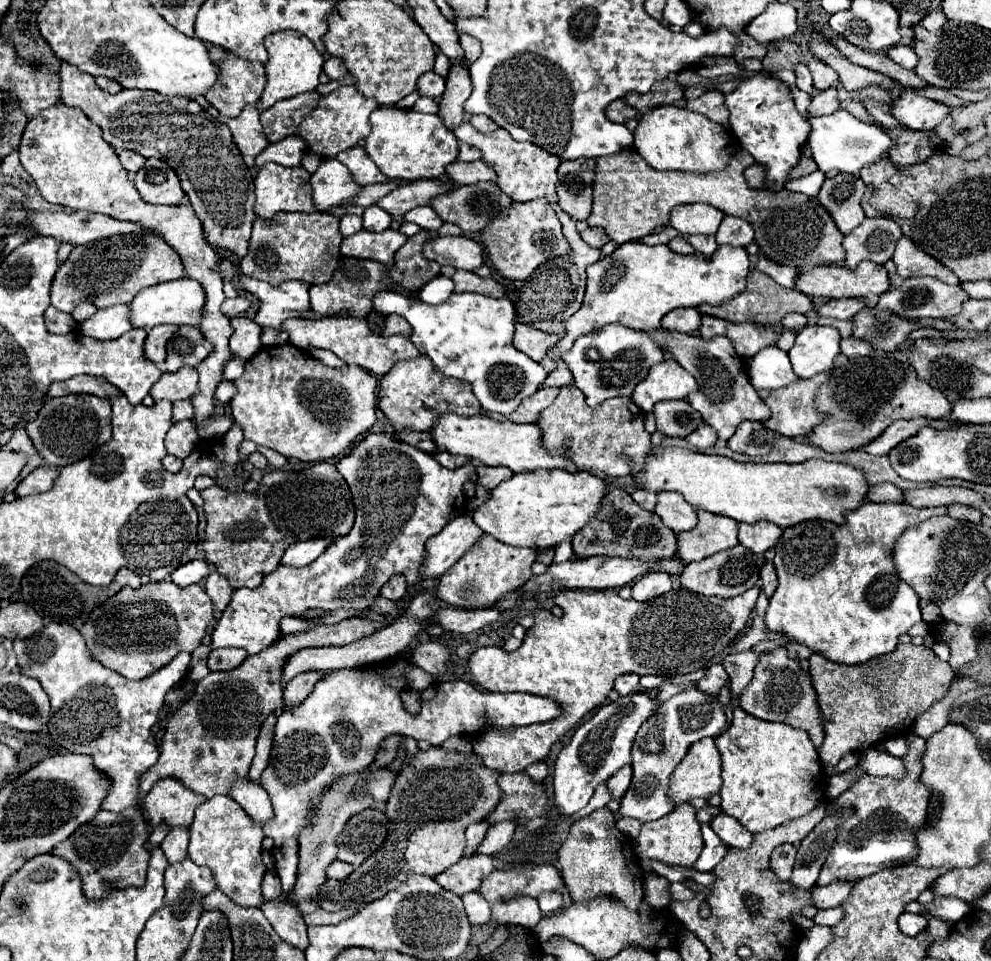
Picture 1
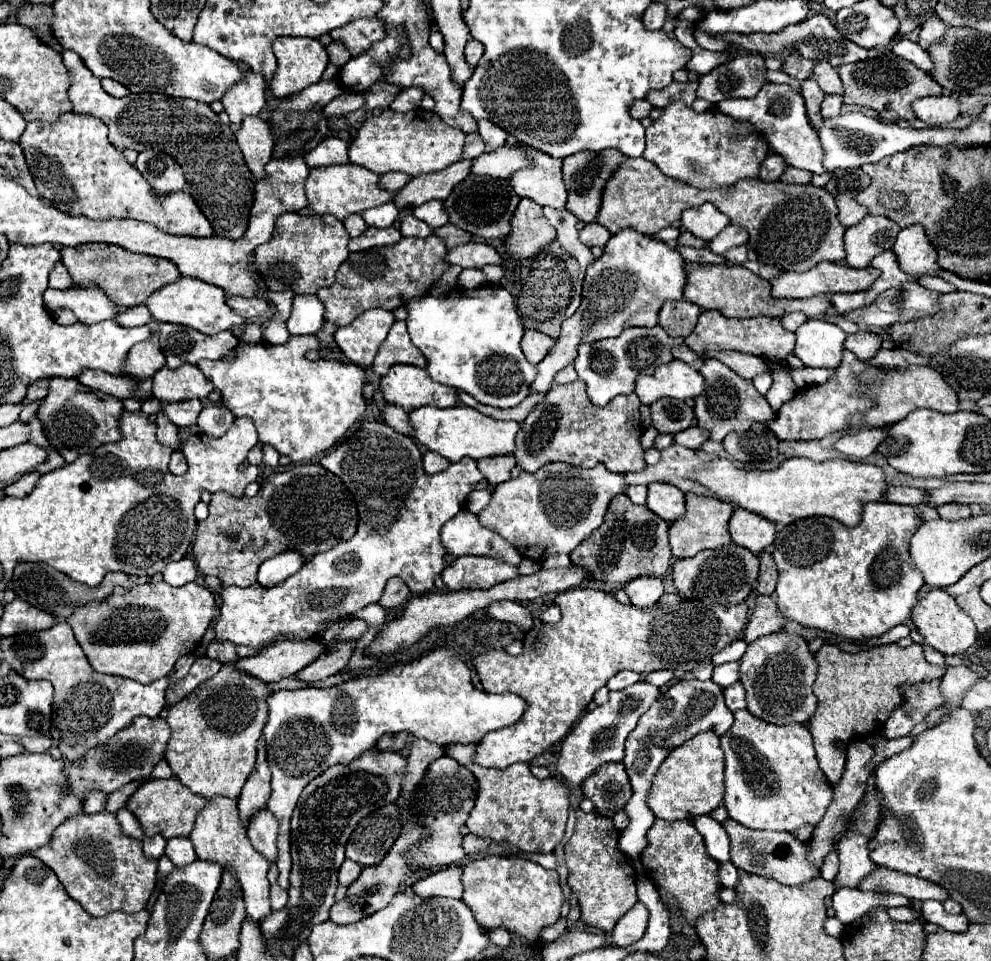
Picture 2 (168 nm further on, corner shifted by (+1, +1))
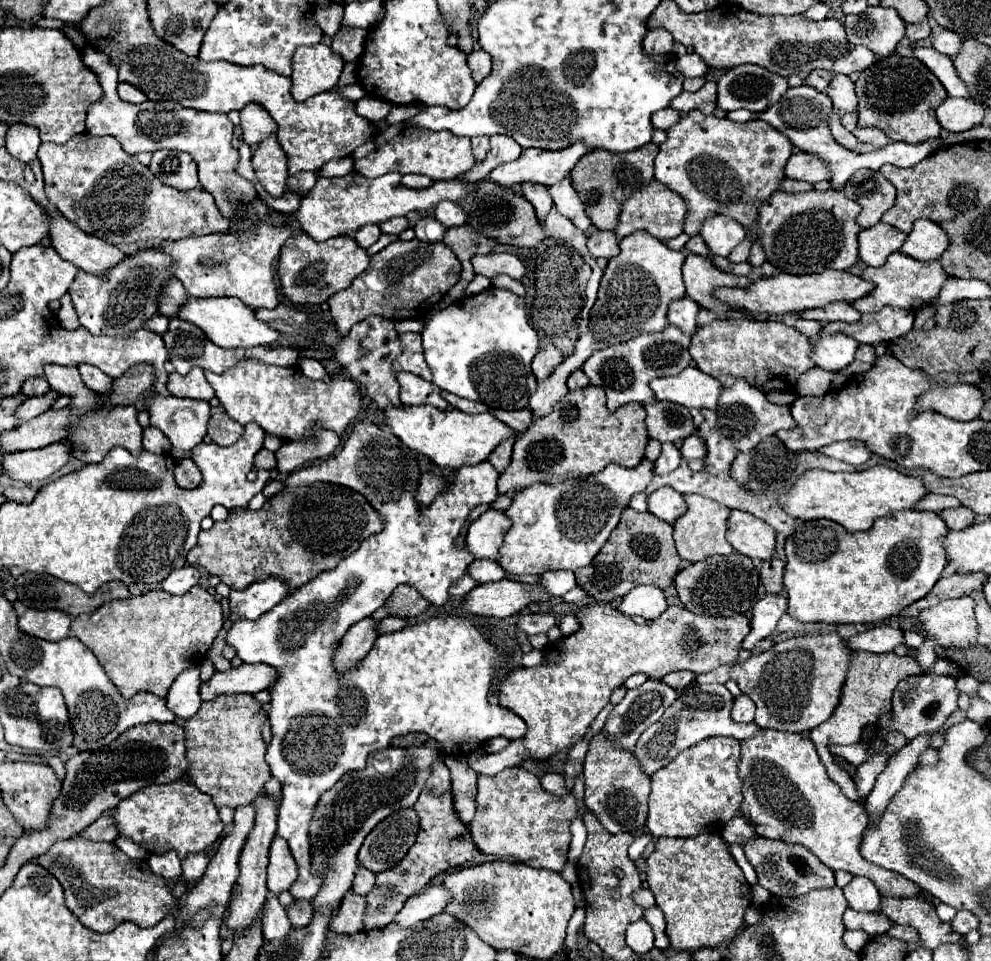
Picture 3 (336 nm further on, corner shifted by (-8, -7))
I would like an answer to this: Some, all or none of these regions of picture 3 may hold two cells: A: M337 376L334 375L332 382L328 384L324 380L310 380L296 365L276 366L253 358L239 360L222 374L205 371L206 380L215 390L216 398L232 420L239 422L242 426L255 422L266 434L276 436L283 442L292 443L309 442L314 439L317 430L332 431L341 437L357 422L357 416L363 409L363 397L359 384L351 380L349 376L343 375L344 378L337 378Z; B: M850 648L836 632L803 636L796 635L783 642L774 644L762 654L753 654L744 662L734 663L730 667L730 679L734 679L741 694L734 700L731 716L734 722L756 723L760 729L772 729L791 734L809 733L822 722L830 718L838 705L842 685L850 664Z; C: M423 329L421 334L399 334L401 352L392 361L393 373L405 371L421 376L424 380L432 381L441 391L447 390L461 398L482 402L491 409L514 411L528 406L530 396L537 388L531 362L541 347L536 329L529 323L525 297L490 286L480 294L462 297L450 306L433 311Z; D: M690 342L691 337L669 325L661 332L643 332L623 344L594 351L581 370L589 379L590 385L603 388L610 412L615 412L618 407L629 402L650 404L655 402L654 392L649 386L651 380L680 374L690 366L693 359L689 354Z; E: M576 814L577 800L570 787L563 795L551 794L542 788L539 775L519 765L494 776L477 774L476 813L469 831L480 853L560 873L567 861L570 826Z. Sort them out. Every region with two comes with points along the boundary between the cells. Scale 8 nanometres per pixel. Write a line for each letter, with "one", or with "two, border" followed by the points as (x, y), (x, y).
A: one
B: two, border (741, 693), (743, 692), (747, 695), (755, 705), (753, 720)
C: two, border (421, 334), (420, 340), (423, 356), (430, 370), (431, 380)
D: one
E: one

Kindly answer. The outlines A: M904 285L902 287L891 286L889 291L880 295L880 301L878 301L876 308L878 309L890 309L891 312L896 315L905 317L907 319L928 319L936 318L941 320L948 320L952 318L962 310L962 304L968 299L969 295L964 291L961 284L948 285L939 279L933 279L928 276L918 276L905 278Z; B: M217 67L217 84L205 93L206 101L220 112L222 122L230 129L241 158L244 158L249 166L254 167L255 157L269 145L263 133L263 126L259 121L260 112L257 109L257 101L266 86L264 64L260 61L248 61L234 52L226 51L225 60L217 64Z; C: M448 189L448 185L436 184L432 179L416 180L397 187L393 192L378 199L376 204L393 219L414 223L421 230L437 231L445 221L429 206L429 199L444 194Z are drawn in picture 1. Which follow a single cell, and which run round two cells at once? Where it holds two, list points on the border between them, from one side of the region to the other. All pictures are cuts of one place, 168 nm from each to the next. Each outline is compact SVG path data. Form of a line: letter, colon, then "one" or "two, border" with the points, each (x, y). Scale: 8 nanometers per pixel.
A: one
B: two, border (256, 106), (249, 103), (235, 116), (222, 119)
C: two, border (428, 205), (410, 208), (401, 219)

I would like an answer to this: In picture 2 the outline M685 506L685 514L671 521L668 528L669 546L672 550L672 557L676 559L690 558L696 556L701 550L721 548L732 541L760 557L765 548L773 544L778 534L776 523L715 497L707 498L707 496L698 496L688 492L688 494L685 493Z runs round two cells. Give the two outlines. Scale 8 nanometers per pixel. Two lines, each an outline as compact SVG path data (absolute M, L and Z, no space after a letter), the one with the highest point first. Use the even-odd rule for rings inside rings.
M688 492L688 494L685 493L685 506L685 514L671 521L668 528L668 542L672 550L672 557L690 558L696 556L701 550L721 548L732 542L728 529L729 518L733 513L732 503Z
M736 505L732 509L728 526L731 541L760 557L765 548L773 544L778 534L776 523Z

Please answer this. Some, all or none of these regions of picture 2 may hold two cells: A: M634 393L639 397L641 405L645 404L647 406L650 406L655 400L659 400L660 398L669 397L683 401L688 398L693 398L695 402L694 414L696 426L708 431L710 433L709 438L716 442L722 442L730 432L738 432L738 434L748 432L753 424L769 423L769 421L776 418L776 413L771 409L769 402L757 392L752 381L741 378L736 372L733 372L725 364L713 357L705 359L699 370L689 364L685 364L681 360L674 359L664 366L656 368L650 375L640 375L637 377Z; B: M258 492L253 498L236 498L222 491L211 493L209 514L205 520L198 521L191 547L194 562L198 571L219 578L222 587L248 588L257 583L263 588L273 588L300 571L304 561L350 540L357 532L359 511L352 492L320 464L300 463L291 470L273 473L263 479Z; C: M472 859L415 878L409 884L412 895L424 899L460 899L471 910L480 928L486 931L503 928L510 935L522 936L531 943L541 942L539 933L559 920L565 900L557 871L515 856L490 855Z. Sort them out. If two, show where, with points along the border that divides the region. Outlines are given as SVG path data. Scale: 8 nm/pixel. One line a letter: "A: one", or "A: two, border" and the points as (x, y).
A: two, border (699, 370), (698, 372), (704, 380), (704, 389), (693, 398)
B: two, border (304, 560), (295, 550), (281, 551), (269, 557), (258, 568), (256, 571), (257, 582)
C: two, border (461, 864), (460, 883), (463, 889), (459, 896), (460, 898)

